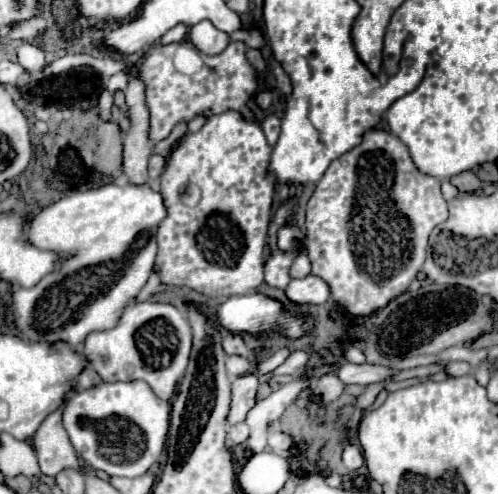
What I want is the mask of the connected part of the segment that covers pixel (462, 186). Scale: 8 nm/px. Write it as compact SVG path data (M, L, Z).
M468 170L468 172L462 172L462 174L458 174L458 176L452 176L450 182L452 182L460 192L476 192L476 190L482 188L480 178L478 178L474 172L470 172L470 170Z

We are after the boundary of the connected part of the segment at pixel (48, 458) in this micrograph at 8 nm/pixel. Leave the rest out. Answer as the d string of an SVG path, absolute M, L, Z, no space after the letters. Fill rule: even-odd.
M62 408L58 412L52 412L42 422L42 428L38 428L34 436L34 452L44 476L56 478L68 468L80 470L78 456L66 436L66 430L62 428Z

